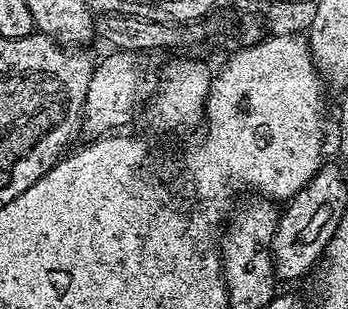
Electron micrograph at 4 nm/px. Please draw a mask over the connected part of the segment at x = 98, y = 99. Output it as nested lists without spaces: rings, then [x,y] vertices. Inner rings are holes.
[[[113,50],[112,52],[109,52],[109,55],[106,56],[105,59],[102,60],[102,62],[98,61],[96,65],[93,67],[93,72],[91,76],[91,82],[88,84],[87,88],[87,99],[84,100],[84,118],[82,119],[82,133],[87,134],[90,139],[97,139],[100,136],[108,135],[110,132],[117,132],[120,131],[122,128],[128,127],[125,126],[128,124],[129,121],[133,118],[133,113],[140,111],[142,107],[146,105],[147,102],[147,95],[150,93],[151,90],[151,82],[149,86],[149,74],[147,71],[145,71],[145,61],[146,59],[142,57],[142,55],[139,54],[128,54],[125,50]]]

